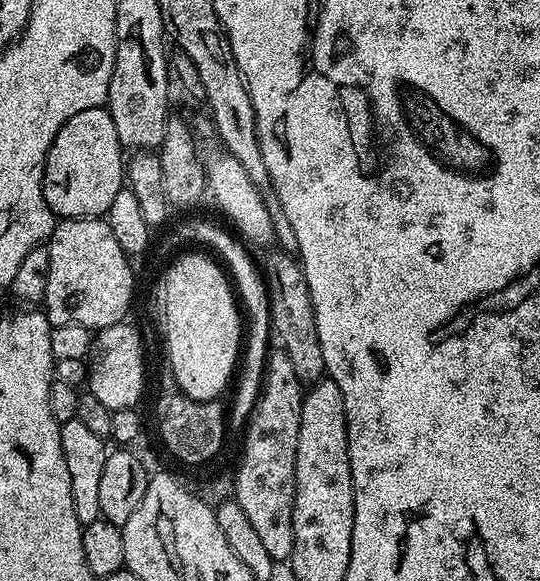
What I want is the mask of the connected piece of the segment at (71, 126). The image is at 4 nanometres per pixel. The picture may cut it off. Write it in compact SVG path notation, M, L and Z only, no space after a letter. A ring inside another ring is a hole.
M107 106L74 113L54 137L44 166L46 205L60 219L107 216L114 196L126 183L126 155Z

